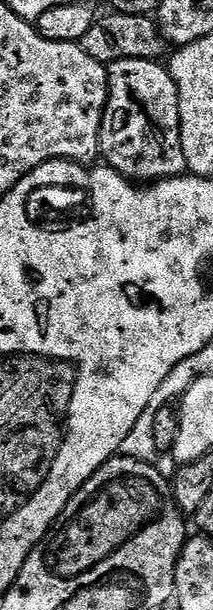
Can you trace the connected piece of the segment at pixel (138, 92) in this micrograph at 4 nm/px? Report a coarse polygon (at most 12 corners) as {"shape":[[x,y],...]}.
{"shape":[[159,60],[107,66],[102,161],[136,184],[188,173]]}

